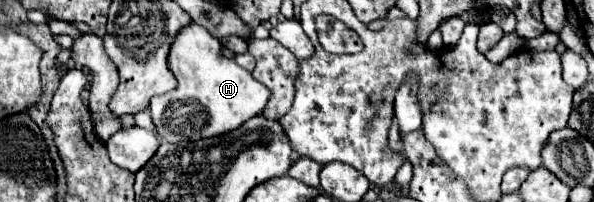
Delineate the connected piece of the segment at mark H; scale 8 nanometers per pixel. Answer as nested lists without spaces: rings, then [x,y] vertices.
[[[195,22],[181,28],[181,32],[175,36],[171,50],[169,50],[169,70],[177,78],[177,88],[163,96],[151,98],[149,110],[151,110],[153,124],[159,136],[171,144],[187,142],[187,140],[195,142],[195,140],[203,140],[211,136],[221,136],[227,130],[235,130],[249,118],[259,116],[269,100],[269,90],[261,82],[257,82],[251,76],[251,72],[245,72],[241,66],[237,66],[237,62],[231,62],[229,58],[225,58],[221,54],[221,42]]]

